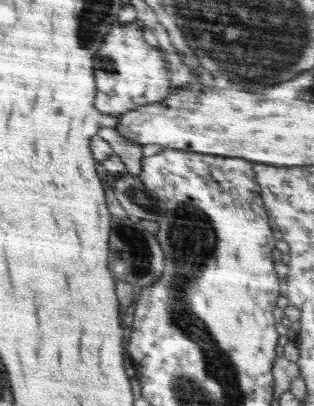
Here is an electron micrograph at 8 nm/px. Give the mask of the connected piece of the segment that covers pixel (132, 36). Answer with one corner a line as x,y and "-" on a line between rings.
117,22
95,56
95,81
97,97
93,105
100,113
118,117
166,98
171,87
171,73
161,50
145,41
142,28
136,23

